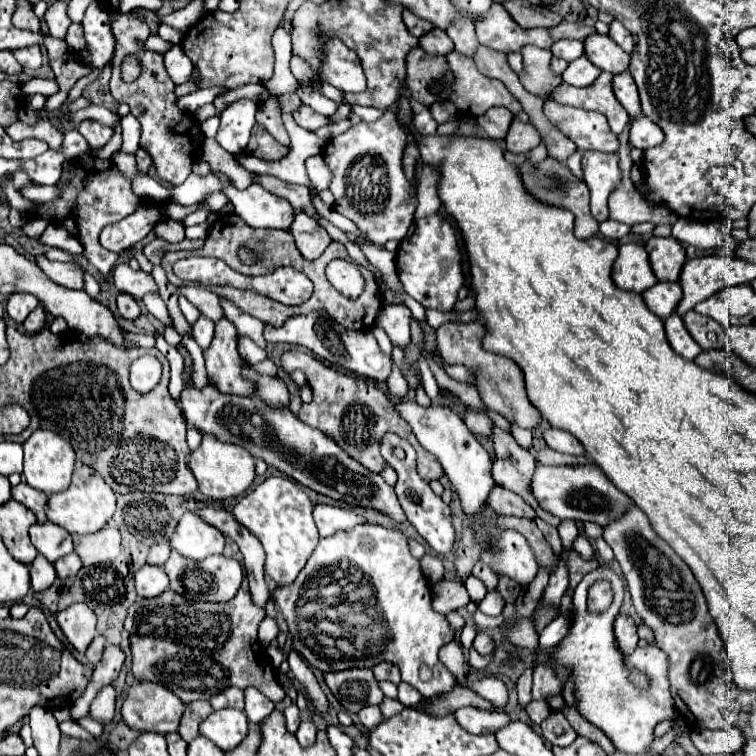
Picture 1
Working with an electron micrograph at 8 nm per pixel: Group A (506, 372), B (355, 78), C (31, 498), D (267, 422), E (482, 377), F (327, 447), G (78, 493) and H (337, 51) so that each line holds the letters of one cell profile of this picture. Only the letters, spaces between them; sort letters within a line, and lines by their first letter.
A E
B H
C
D F
G

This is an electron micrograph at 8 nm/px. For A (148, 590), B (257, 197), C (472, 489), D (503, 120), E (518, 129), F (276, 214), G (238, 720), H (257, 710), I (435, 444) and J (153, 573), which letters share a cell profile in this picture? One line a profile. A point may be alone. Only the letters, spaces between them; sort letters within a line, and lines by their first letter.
A J
B F
C I
D
E
G
H

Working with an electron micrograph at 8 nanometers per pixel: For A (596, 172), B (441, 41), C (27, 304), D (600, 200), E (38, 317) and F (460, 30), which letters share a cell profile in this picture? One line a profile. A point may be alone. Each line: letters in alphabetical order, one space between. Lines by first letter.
A D
B
C
E
F

